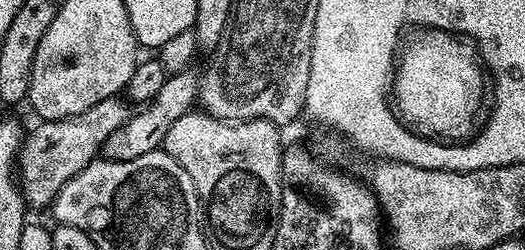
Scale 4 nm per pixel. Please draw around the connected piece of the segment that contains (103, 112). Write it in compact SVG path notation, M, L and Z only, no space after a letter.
M115 97L100 101L92 105L92 109L84 109L84 113L67 119L39 122L39 127L23 138L16 156L16 175L20 180L23 200L29 206L31 203L34 207L49 208L61 187L90 162L99 158L106 139L112 137L112 133L120 129L120 125L124 125L131 114L131 108L121 98Z

